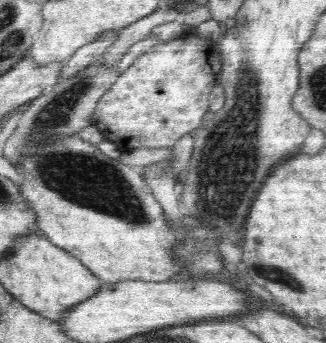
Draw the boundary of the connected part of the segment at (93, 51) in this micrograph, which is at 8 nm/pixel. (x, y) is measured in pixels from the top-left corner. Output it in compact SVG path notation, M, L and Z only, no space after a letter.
M102 32L94 42L78 48L74 52L74 56L70 56L70 60L67 62L67 66L62 70L60 80L70 80L74 79L74 76L86 68L88 64L92 66L98 60L98 56L102 56L106 52L108 46L114 44L114 40L118 38L118 32Z

